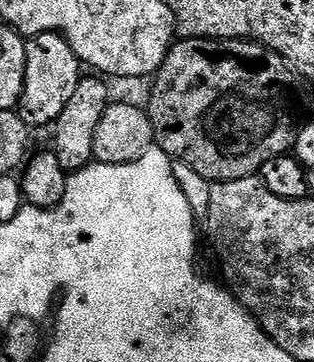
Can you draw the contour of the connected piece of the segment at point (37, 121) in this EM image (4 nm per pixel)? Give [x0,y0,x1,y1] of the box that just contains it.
[17,33,81,127]

